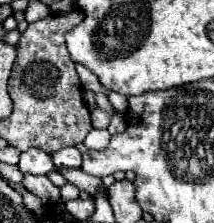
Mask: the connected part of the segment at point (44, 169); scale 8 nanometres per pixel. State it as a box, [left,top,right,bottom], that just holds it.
[17,147,55,175]

